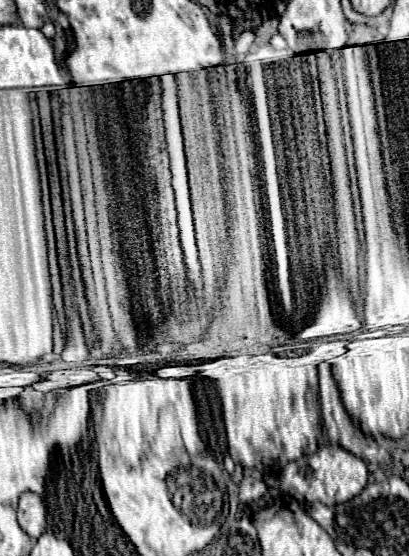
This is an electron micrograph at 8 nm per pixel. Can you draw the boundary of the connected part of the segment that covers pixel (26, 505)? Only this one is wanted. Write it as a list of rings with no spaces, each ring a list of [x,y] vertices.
[[[24,492],[18,504],[18,524],[32,538],[38,540],[46,528],[46,506],[38,494]]]

